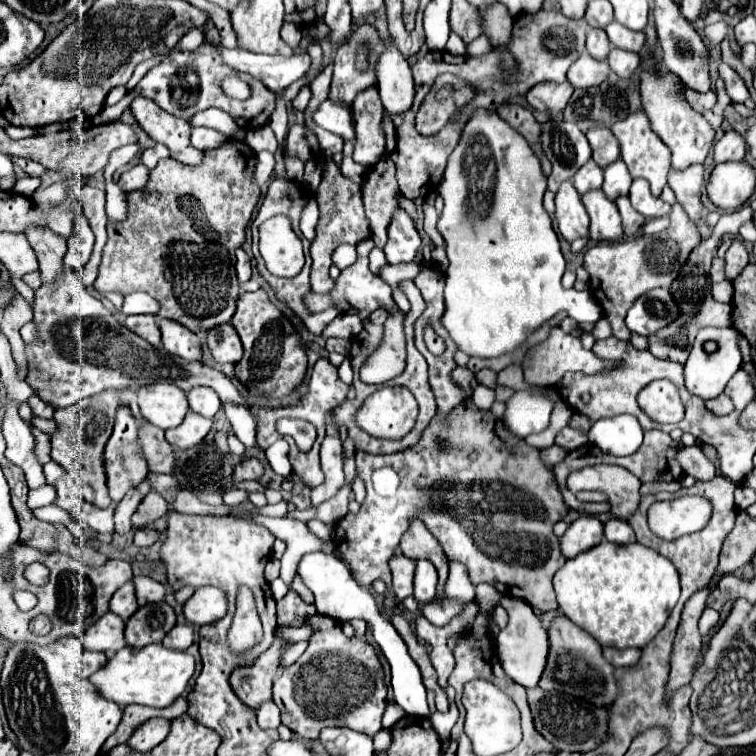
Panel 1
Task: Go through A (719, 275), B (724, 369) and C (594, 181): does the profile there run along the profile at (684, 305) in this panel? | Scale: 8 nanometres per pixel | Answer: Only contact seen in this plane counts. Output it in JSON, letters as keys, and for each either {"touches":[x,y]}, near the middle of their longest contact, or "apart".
{"A":{"touches":[710,269]},"B":{"touches":[697,334]},"C":"apart"}

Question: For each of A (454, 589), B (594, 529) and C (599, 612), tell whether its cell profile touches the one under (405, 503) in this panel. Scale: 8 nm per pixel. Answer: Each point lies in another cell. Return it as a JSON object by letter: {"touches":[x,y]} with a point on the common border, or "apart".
{"A":{"touches":[466,568]},"B":{"touches":[560,550]},"C":{"touches":[553,586]}}

